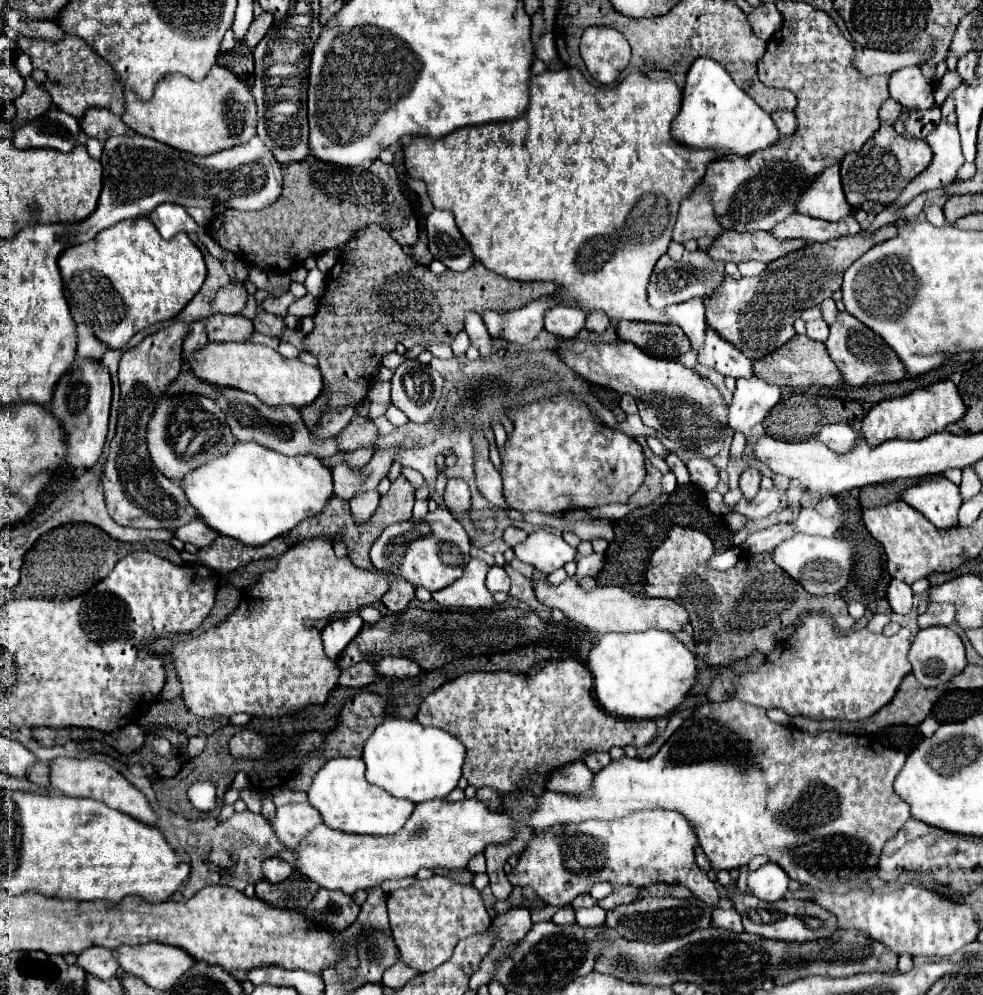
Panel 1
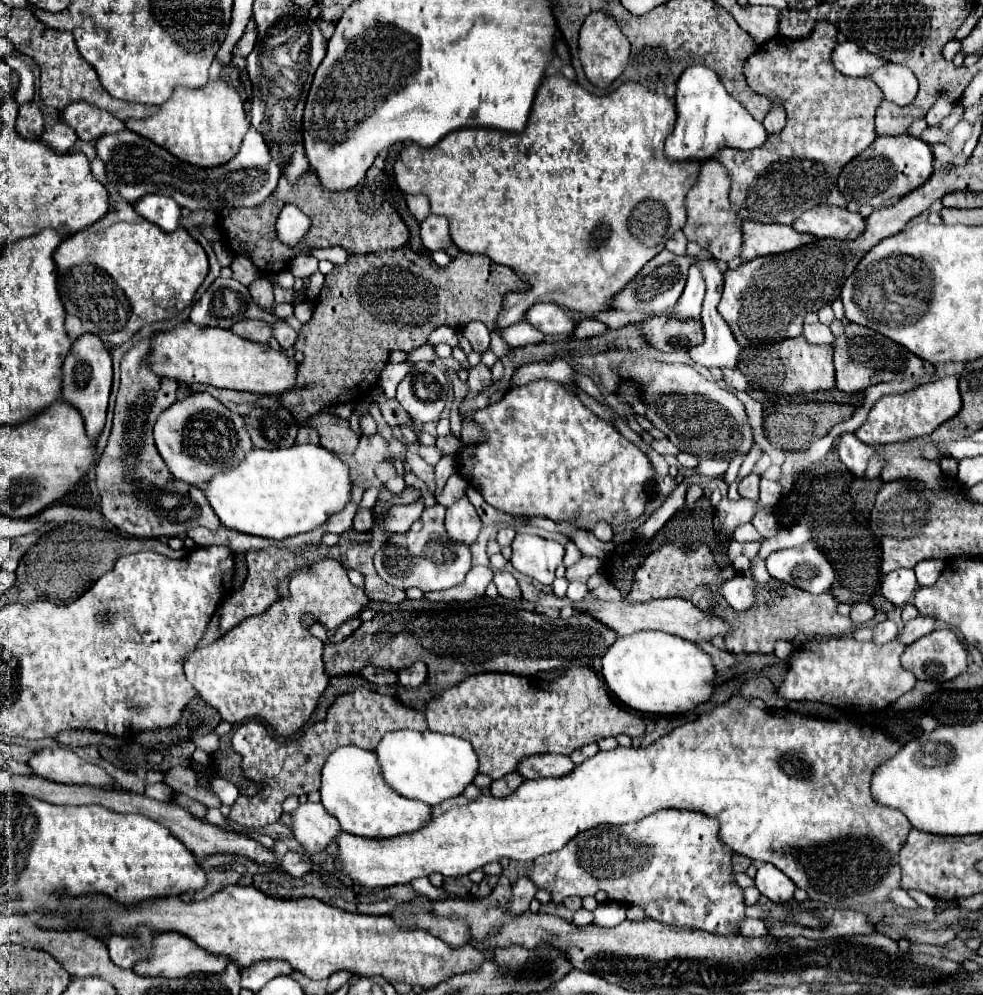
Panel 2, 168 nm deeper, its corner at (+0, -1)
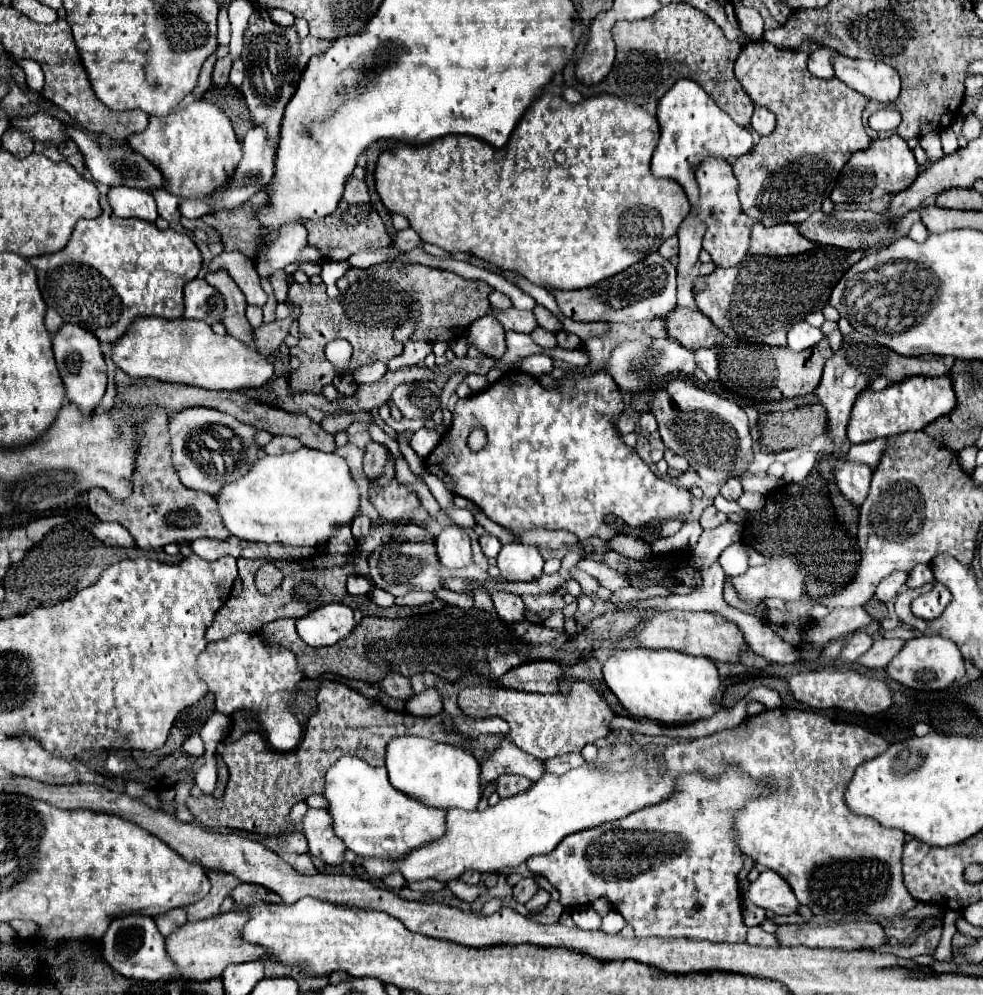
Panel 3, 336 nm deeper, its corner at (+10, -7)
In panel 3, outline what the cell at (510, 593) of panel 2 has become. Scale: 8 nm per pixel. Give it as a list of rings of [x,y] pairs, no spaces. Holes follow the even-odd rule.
[[[498,591],[498,593],[492,593],[492,601],[494,601],[494,607],[496,607],[498,615],[504,621],[518,623],[518,621],[526,619],[526,605],[524,605],[522,597]]]

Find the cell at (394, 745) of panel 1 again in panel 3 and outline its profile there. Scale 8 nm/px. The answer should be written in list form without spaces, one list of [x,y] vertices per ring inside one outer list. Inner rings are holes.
[[[396,737],[388,743],[386,749],[386,769],[390,775],[390,783],[408,793],[422,803],[440,809],[466,809],[472,811],[478,807],[482,797],[482,779],[480,779],[480,763],[476,757],[464,749],[436,743],[426,737]]]

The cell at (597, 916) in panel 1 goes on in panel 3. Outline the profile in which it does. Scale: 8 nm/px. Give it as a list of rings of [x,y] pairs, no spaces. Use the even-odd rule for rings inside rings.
[[[610,911],[604,919],[602,919],[602,931],[604,933],[620,933],[622,927],[626,925],[624,917],[618,911]]]

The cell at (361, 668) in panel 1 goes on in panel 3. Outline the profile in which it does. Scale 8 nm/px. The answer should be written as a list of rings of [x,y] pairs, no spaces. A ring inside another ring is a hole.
[[[390,673],[386,679],[380,681],[380,687],[394,699],[404,699],[408,701],[412,697],[412,687],[410,687],[410,679]]]

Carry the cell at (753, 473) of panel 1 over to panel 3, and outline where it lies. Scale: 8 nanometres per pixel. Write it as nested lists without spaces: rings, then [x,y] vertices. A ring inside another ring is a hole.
[[[728,479],[728,481],[722,485],[720,493],[724,495],[724,499],[728,499],[728,501],[736,501],[736,499],[742,495],[740,479]]]

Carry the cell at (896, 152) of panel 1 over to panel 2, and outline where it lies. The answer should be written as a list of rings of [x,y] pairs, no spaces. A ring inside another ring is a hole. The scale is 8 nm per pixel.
[[[896,135],[896,137],[876,137],[876,141],[858,157],[854,157],[838,177],[838,189],[846,197],[846,201],[856,201],[860,205],[884,207],[892,197],[904,197],[910,191],[924,185],[934,173],[934,155],[930,145],[912,137],[912,135]]]

